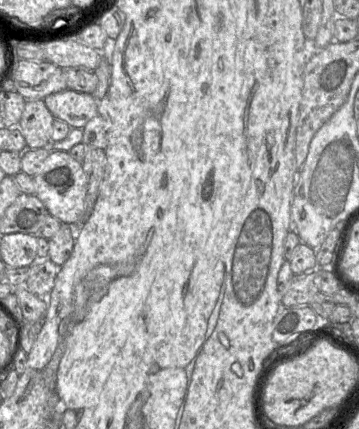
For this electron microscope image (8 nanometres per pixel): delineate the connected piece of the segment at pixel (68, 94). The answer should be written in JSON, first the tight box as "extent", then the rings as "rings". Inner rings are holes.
{"extent":[43,89,103,129],"rings":[[[70,89],[50,94],[43,100],[55,119],[66,122],[71,128],[83,129],[92,118],[103,113],[101,104],[92,94]]]}

